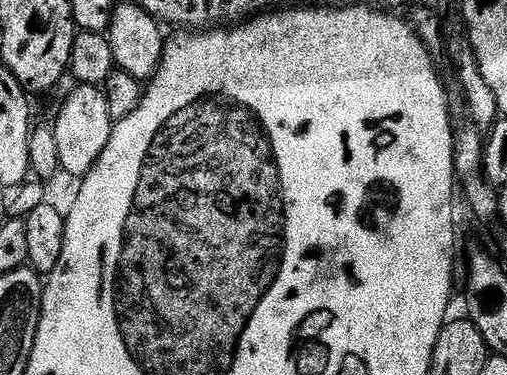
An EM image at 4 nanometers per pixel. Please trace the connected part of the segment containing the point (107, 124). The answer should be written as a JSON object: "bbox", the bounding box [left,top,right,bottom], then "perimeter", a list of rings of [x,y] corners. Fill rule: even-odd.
{"bbox":[51,85,115,180],"perimeter":[[[74,85],[74,90],[65,98],[57,119],[51,122],[55,132],[55,141],[59,144],[59,164],[64,173],[69,173],[74,180],[80,180],[95,168],[99,156],[103,156],[103,148],[107,148],[107,140],[111,140],[115,121],[108,111],[105,92],[101,86]]]}

